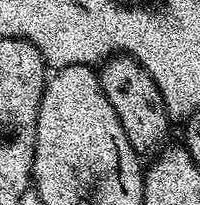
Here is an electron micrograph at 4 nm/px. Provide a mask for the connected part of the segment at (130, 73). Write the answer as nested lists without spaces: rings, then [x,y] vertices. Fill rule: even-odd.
[[[112,56],[106,59],[98,67],[97,73],[101,88],[105,92],[109,104],[113,104],[113,112],[117,112],[117,120],[121,120],[121,128],[136,154],[140,156],[158,154],[168,141],[167,121],[169,121],[169,115],[167,105],[163,102],[163,97],[153,76],[149,76],[149,72],[145,72],[145,68],[136,58],[126,56]]]

